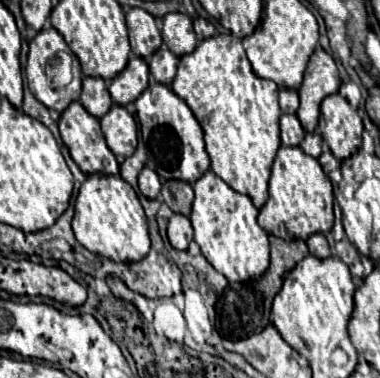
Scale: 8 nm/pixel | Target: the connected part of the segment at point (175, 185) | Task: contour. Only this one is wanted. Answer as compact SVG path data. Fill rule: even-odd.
M166 180L162 184L162 200L178 214L190 216L194 192L192 186L184 180Z

